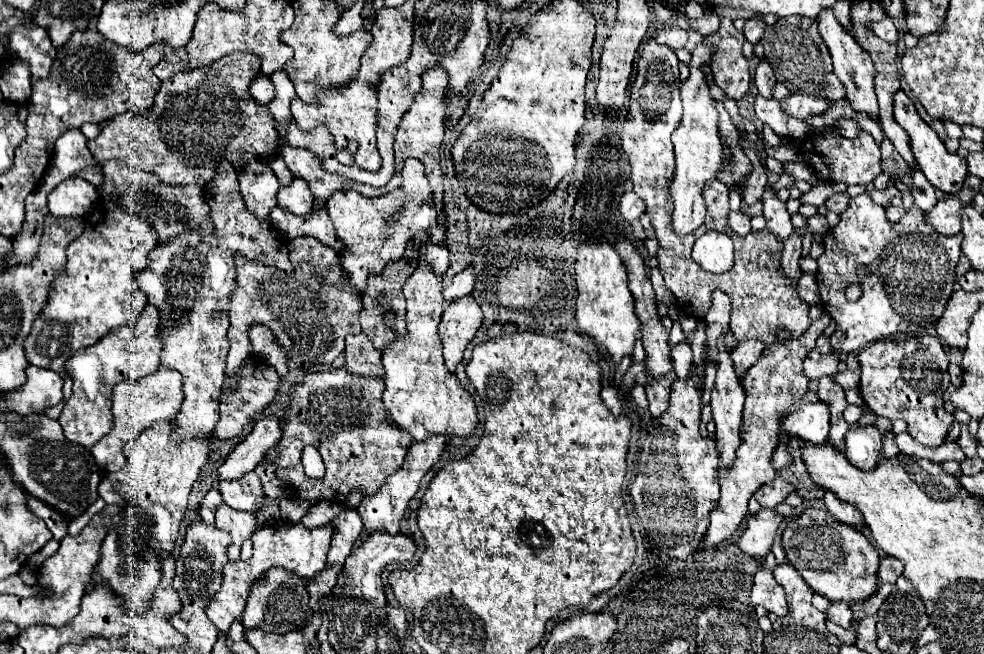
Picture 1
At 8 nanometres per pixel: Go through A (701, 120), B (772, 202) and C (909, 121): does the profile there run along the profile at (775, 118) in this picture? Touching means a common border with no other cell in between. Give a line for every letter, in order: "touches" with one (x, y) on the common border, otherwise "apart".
A: apart
B: apart
C: apart

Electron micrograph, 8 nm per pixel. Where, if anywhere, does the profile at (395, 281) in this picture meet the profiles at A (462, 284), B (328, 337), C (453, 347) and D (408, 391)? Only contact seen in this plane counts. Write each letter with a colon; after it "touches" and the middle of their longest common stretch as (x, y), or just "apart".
A: apart
B: touches (360, 311)
C: apart
D: touches (408, 277)

